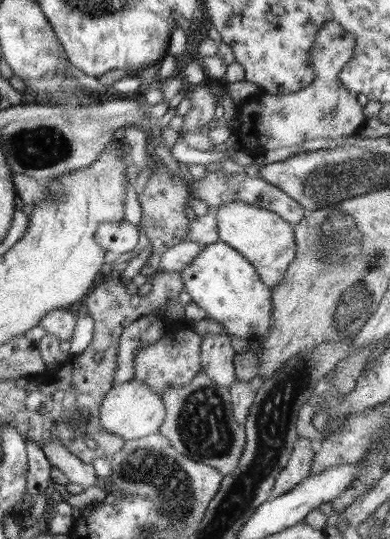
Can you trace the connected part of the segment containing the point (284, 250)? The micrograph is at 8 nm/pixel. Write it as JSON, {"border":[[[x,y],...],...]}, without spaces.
{"border":[[[237,201],[219,207],[214,213],[217,216],[218,240],[242,254],[255,267],[265,286],[273,289],[281,284],[296,255],[294,226],[272,211]]]}

